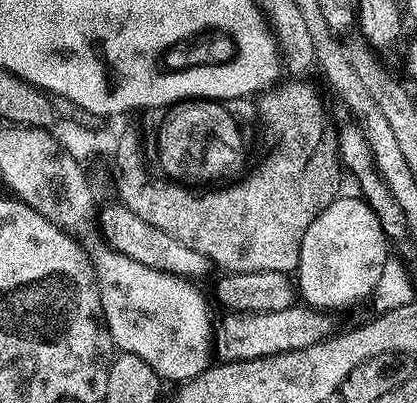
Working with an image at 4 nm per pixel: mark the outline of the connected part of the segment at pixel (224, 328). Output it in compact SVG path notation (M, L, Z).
M295 303L284 311L267 313L225 314L222 322L217 322L212 333L212 353L219 362L251 361L261 357L271 357L277 353L300 351L312 347L317 341L331 336L330 321L325 312L317 311L302 303Z

